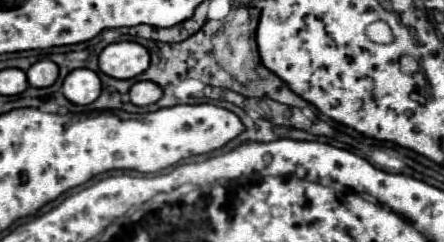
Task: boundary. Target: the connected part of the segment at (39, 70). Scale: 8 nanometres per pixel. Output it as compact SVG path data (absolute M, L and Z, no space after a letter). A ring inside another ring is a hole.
M38 60L34 66L30 66L26 76L28 76L28 84L36 88L46 88L56 82L58 66L52 60Z

